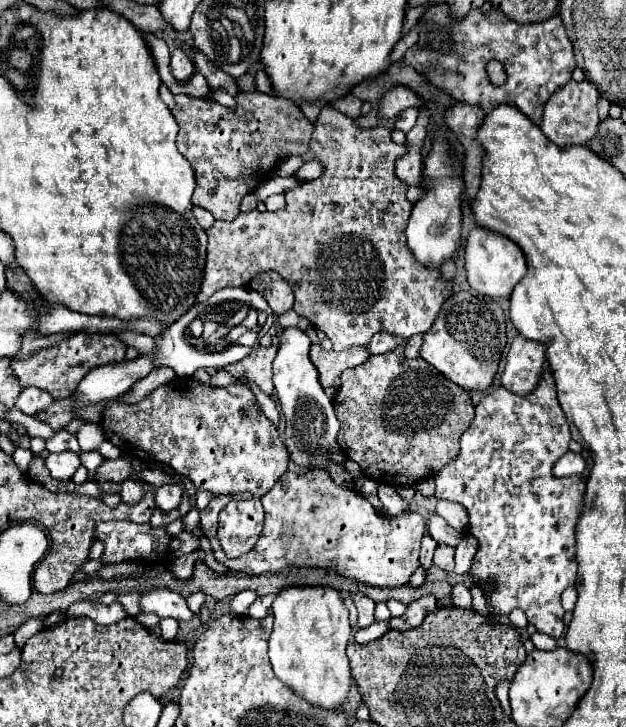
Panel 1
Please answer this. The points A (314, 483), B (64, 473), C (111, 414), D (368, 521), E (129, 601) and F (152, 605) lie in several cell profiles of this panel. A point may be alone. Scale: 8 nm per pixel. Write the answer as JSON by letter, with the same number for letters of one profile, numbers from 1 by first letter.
{"A":1,"B":2,"C":3,"D":1,"E":4,"F":5}

